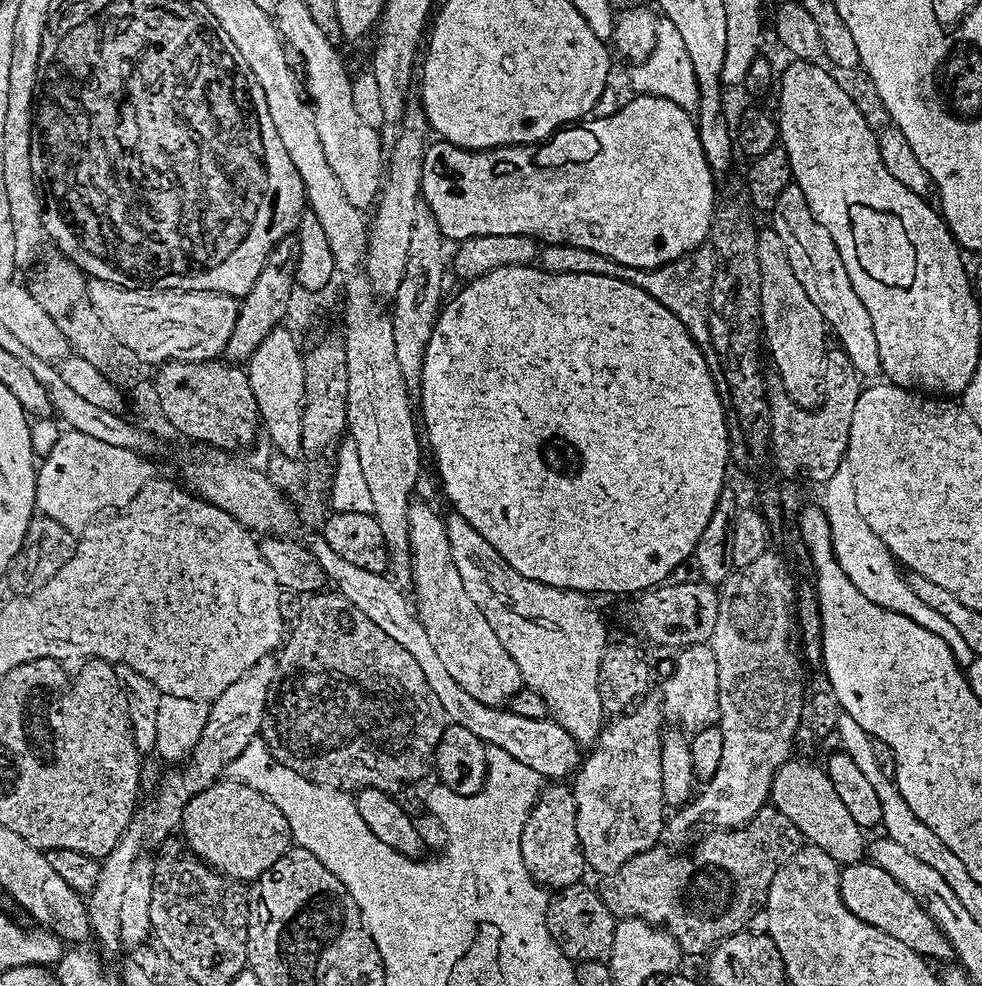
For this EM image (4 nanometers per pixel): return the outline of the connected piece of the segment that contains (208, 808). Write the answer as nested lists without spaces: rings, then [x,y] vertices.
[[[231,779],[209,783],[190,798],[183,811],[182,831],[192,839],[186,848],[195,859],[203,860],[212,871],[233,882],[251,882],[276,861],[285,847],[282,817],[261,792]]]

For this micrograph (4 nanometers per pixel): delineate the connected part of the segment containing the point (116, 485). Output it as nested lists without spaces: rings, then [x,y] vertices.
[[[64,430],[64,433],[52,444],[52,449],[44,456],[44,461],[39,461],[34,472],[34,504],[43,515],[56,519],[58,523],[67,525],[69,519],[76,512],[79,504],[87,500],[104,500],[108,510],[116,510],[129,504],[148,482],[144,479],[144,459],[140,452],[131,452],[122,446],[109,446],[107,442],[98,442],[98,438],[90,438],[90,434]]]

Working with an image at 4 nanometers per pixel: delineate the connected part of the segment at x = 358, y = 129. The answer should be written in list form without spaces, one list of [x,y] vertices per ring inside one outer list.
[[[313,71],[312,100],[314,105],[314,119],[318,138],[322,142],[322,154],[326,154],[326,162],[330,162],[330,170],[342,182],[342,190],[346,198],[358,209],[364,210],[377,199],[378,191],[382,186],[382,149],[379,133],[373,125],[362,122],[356,111],[352,109],[351,83],[341,84],[331,81],[327,72]]]

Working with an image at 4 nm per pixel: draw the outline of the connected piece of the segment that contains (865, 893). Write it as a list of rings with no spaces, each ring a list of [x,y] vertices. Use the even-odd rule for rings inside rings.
[[[871,862],[845,864],[838,872],[838,887],[846,910],[854,914],[854,918],[872,924],[878,930],[890,934],[890,938],[898,938],[898,942],[910,946],[910,950],[914,950],[919,956],[931,958],[933,961],[944,960],[950,956],[946,937],[939,931],[925,909],[917,901],[917,905],[912,901],[913,893],[903,888],[884,869],[877,868]]]

